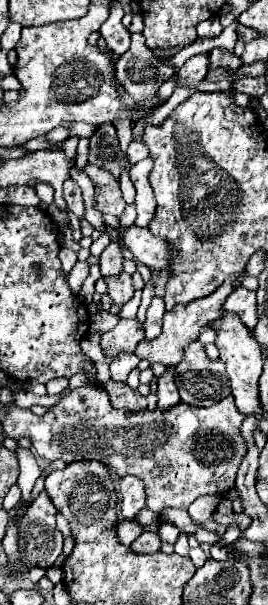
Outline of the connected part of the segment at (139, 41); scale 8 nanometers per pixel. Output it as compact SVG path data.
M132 34L132 44L116 62L116 78L134 96L134 100L144 100L144 96L154 96L160 84L172 78L174 68L164 66L154 52L144 44L142 34Z

